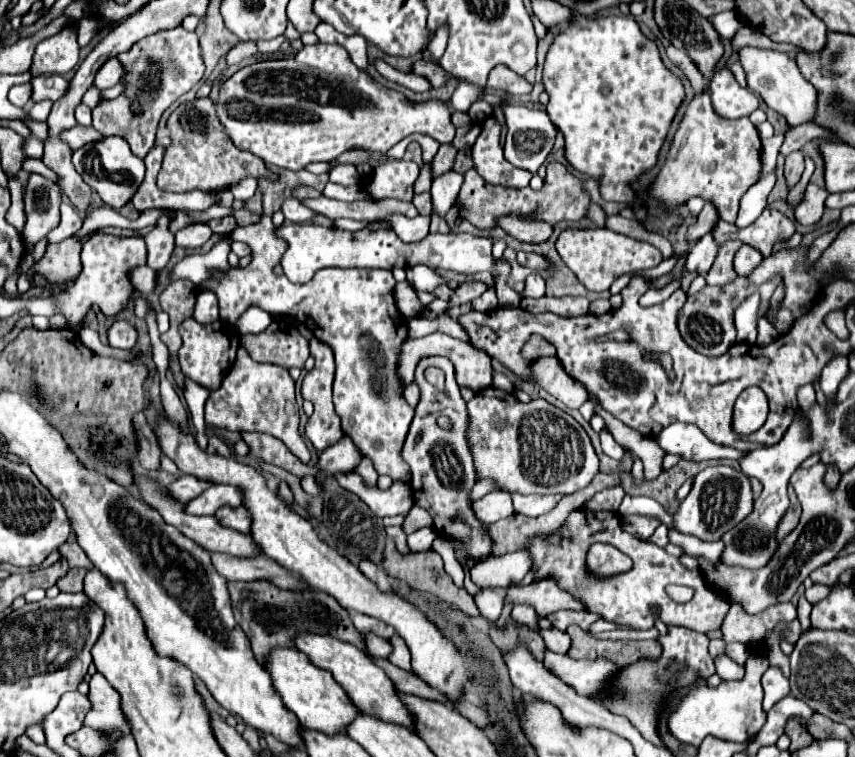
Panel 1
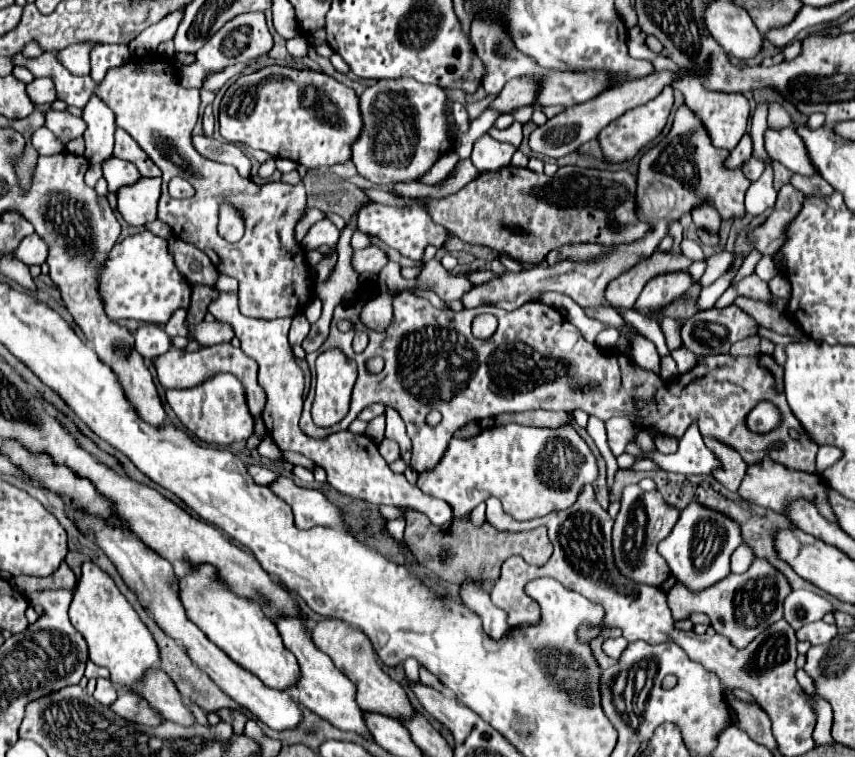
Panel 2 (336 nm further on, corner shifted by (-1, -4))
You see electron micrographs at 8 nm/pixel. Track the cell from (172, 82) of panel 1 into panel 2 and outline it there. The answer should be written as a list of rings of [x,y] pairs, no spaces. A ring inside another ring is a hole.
[[[121,127],[115,129],[115,149],[113,155],[131,161],[143,177],[161,177],[161,169],[147,157],[147,153],[133,141],[133,137]]]

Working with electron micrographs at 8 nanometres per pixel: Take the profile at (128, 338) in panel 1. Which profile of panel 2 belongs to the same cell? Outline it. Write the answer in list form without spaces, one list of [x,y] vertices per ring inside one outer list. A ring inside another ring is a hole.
[[[141,325],[135,331],[135,351],[145,359],[159,357],[171,347],[171,337],[159,325]]]

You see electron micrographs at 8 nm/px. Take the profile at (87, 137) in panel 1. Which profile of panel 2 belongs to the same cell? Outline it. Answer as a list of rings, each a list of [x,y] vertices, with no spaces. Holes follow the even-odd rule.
[[[113,155],[107,157],[101,167],[103,167],[103,177],[107,179],[111,193],[117,193],[119,187],[131,185],[131,183],[135,183],[135,179],[141,177],[139,171],[135,169],[135,165],[131,165],[131,161],[123,161]]]

